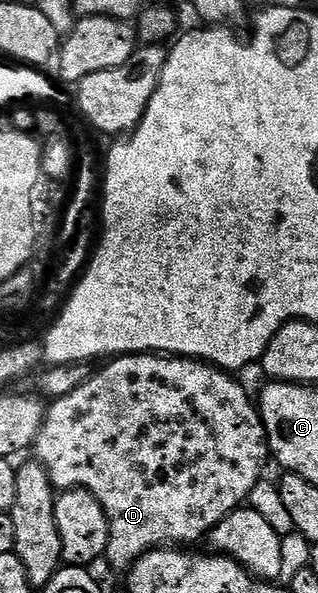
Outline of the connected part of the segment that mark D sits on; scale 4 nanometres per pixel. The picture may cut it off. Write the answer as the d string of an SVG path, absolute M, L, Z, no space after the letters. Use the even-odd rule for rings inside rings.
M163 354L118 356L109 359L104 366L101 372L100 369L93 371L90 379L78 386L74 394L66 394L47 405L40 433L36 435L34 456L46 470L53 488L84 488L98 500L110 526L106 564L114 571L124 574L140 557L154 551L155 548L192 546L195 545L192 544L195 540L203 541L216 524L241 507L254 490L254 486L261 483L263 476L260 475L263 474L264 467L270 464L270 449L259 407L254 403L253 397L252 400L248 397L247 390L236 381L239 379L225 372L223 368L216 368L213 364L204 363L203 360L189 360Z

